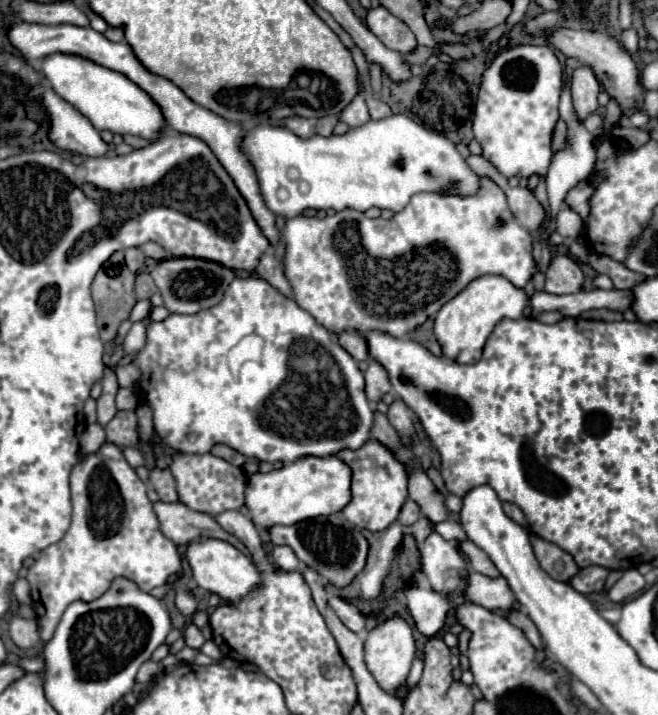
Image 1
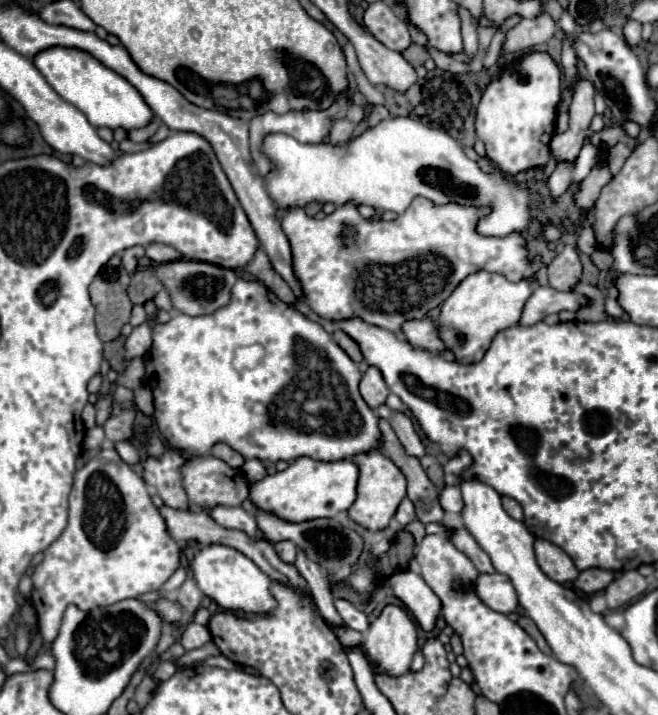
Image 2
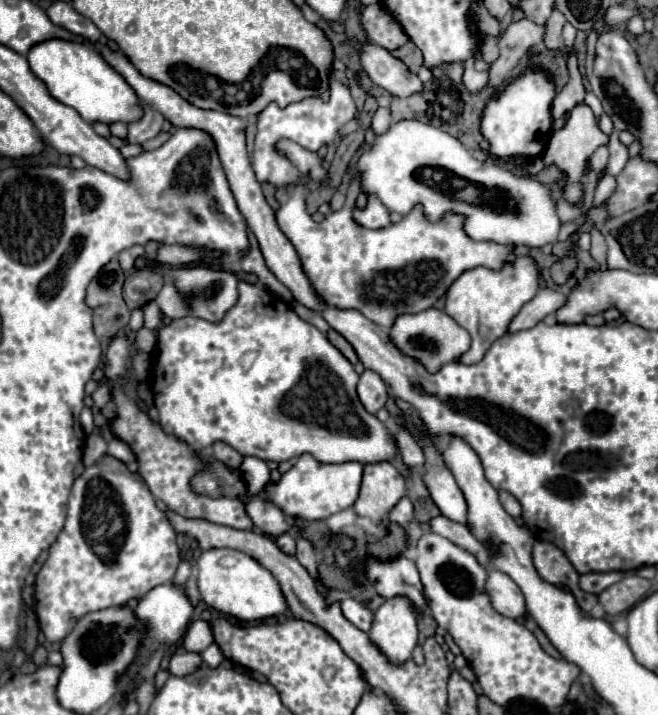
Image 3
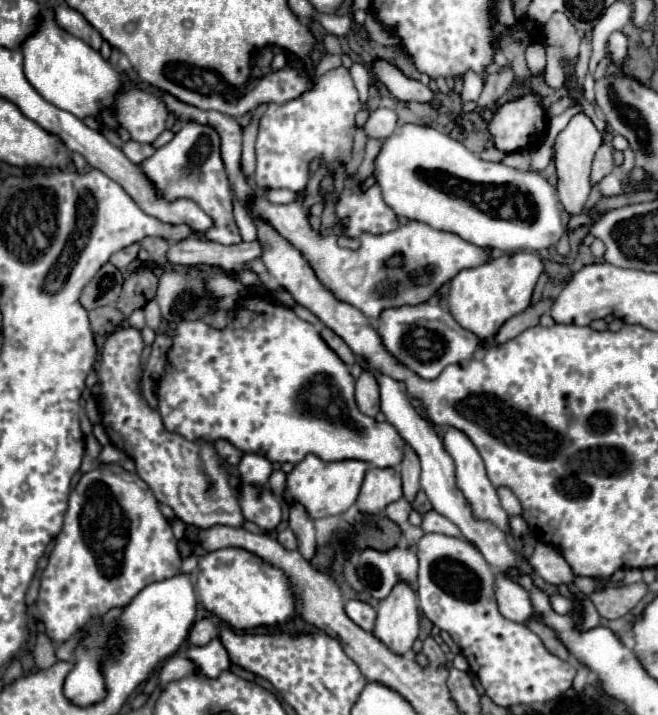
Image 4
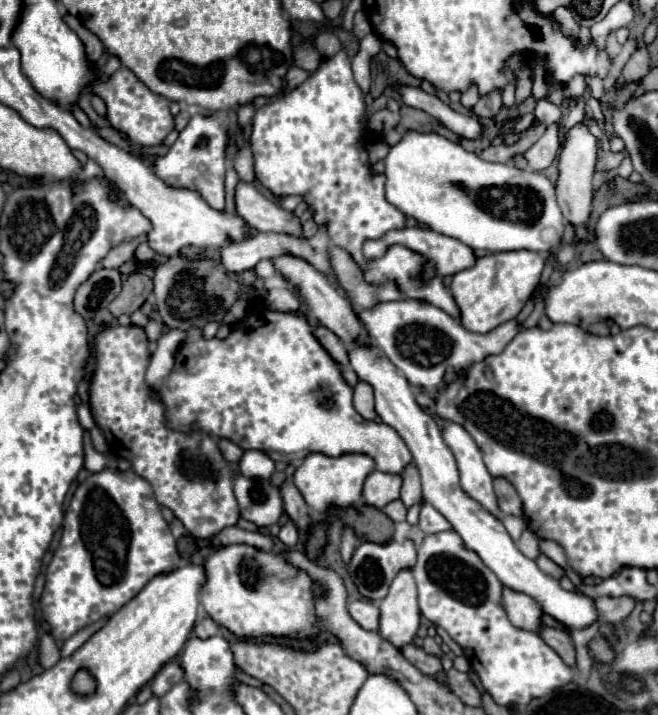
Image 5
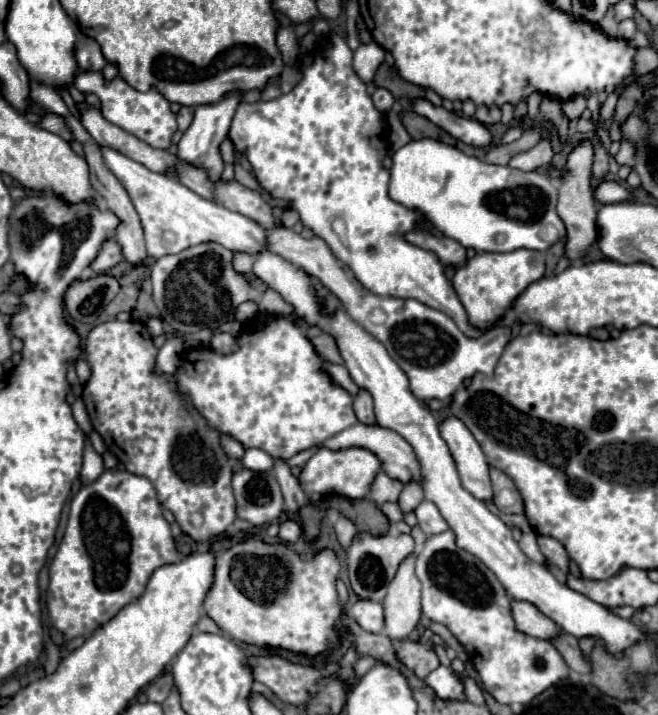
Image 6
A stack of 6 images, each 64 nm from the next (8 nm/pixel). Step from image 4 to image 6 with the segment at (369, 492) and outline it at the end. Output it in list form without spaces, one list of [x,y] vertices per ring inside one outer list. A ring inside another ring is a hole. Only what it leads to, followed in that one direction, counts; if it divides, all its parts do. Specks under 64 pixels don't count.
[[[380,472],[380,476],[376,476],[374,484],[372,484],[372,490],[370,490],[370,498],[376,502],[376,504],[382,504],[382,502],[398,502],[398,496],[402,492],[402,484],[398,480],[392,480],[390,476],[386,476],[384,472]]]

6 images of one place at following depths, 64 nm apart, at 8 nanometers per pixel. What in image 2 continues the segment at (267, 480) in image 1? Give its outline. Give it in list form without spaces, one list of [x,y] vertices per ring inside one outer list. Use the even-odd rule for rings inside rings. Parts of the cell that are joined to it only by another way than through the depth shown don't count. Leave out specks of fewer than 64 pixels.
[[[302,456],[302,458],[294,460],[284,472],[268,474],[264,480],[252,484],[252,486],[250,486],[250,498],[252,498],[254,506],[258,506],[260,510],[276,512],[276,516],[286,518],[286,520],[290,520],[290,522],[306,522],[306,520],[316,520],[316,518],[334,518],[337,519],[337,522],[341,526],[348,526],[348,528],[352,529],[352,524],[357,523],[352,523],[347,511],[348,508],[352,506],[352,502],[356,500],[358,474],[360,474],[360,472],[358,472],[358,466],[356,466],[352,460],[318,462],[318,460],[308,458],[308,456]]]

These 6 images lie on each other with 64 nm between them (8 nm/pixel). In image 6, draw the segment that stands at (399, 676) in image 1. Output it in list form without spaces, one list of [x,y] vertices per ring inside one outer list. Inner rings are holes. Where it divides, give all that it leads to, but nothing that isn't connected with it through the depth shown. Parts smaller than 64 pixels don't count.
[[[410,554],[388,584],[388,594],[384,598],[384,634],[392,640],[410,636],[420,620],[422,584],[414,572],[414,564],[416,554]]]

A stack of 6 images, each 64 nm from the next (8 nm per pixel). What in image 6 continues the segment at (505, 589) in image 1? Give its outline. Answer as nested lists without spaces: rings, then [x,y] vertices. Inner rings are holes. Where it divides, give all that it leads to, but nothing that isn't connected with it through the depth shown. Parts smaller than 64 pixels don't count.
[[[512,600],[512,614],[514,614],[514,622],[518,630],[528,636],[542,638],[542,640],[554,640],[562,634],[558,624],[552,622],[548,616],[544,616],[534,604]]]

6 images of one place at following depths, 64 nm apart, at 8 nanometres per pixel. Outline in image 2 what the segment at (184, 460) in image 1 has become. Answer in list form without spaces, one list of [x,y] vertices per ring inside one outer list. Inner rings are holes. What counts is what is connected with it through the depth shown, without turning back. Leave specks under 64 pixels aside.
[[[214,456],[190,458],[186,462],[182,474],[184,474],[186,494],[188,494],[194,508],[208,508],[208,506],[216,506],[216,504],[240,506],[250,494],[250,488],[248,488],[248,482],[244,478],[244,472],[236,470],[236,468],[230,468],[222,460],[216,460]]]

